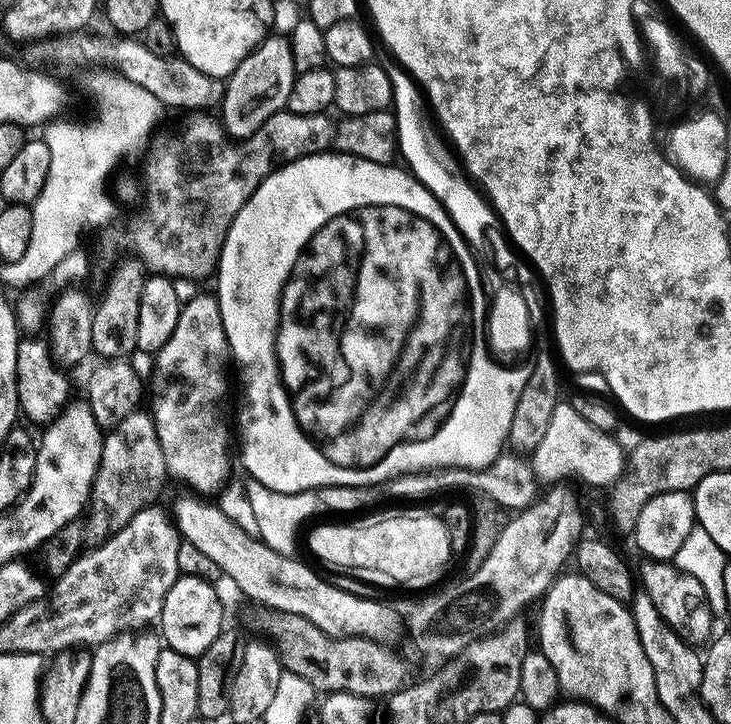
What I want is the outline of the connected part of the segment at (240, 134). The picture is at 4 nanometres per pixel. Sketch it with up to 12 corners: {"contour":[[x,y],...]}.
{"contour":[[269,34],[222,88],[239,142],[287,109],[298,73],[288,36]]}

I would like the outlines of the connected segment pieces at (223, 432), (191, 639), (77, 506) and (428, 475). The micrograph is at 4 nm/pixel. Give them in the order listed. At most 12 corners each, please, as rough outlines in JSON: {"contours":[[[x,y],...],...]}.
{"contours":[[[215,295],[183,301],[155,353],[150,413],[167,475],[229,479],[230,364]],[[181,574],[162,602],[167,647],[198,658],[226,617],[215,587]],[[83,399],[43,429],[17,510],[53,538],[85,511],[104,449]],[[515,451],[487,468],[429,468],[367,488],[326,486],[320,508],[356,512],[473,488],[505,510],[537,499]]]}

